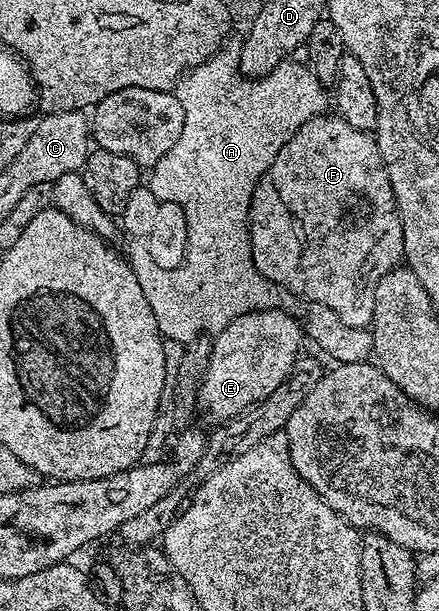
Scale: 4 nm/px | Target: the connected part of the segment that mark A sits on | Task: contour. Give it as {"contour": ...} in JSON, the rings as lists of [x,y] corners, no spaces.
{"contour":[[[228,50],[216,52],[209,60],[202,60],[200,64],[194,64],[180,80],[177,81],[175,93],[179,102],[183,106],[183,132],[179,136],[178,142],[171,147],[165,157],[151,168],[153,177],[148,177],[147,186],[155,194],[155,198],[166,200],[167,202],[175,202],[185,212],[187,218],[187,226],[189,227],[189,251],[185,254],[185,263],[177,268],[158,268],[150,267],[149,273],[139,275],[139,286],[143,286],[143,294],[147,297],[147,303],[151,305],[151,314],[155,314],[155,322],[159,326],[162,337],[165,339],[165,356],[173,356],[173,352],[181,352],[182,346],[190,344],[197,336],[206,334],[216,334],[221,332],[227,326],[231,326],[231,322],[235,318],[239,318],[248,312],[262,312],[268,308],[280,308],[282,310],[292,309],[295,303],[293,293],[286,290],[282,284],[270,280],[264,275],[257,265],[253,262],[253,247],[249,241],[249,226],[251,219],[251,209],[253,206],[253,195],[257,189],[257,183],[261,180],[261,176],[271,166],[271,162],[275,162],[275,158],[279,154],[279,150],[283,150],[283,146],[295,134],[295,130],[299,130],[299,126],[303,126],[313,116],[320,116],[326,111],[325,108],[325,90],[326,85],[316,76],[312,67],[301,64],[293,64],[294,62],[286,62],[280,64],[274,72],[270,72],[268,76],[260,78],[244,78],[241,80],[242,73],[239,71],[239,60],[236,55],[233,56]]]}

